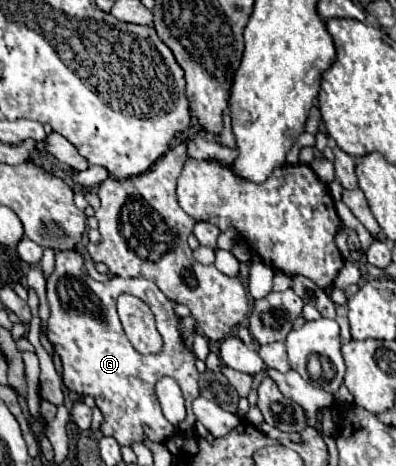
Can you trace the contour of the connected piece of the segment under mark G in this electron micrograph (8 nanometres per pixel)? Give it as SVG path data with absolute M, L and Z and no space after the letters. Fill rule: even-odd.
M60 251L56 255L56 269L46 279L48 291L48 339L54 351L62 359L62 379L70 391L78 395L94 397L98 409L104 415L102 433L114 437L120 445L130 445L132 441L142 443L144 439L162 443L174 435L174 427L162 415L160 403L154 393L154 385L164 375L176 379L186 401L186 419L180 429L192 429L196 417L190 403L198 397L198 369L194 365L196 357L192 349L186 349L184 339L178 329L178 315L174 313L172 301L158 291L158 287L146 279L122 279L114 277L106 283L94 281L82 265L82 257L76 251ZM122 293L130 293L142 299L154 313L156 329L162 335L162 349L158 353L142 355L128 341L122 323L116 313L116 299Z

